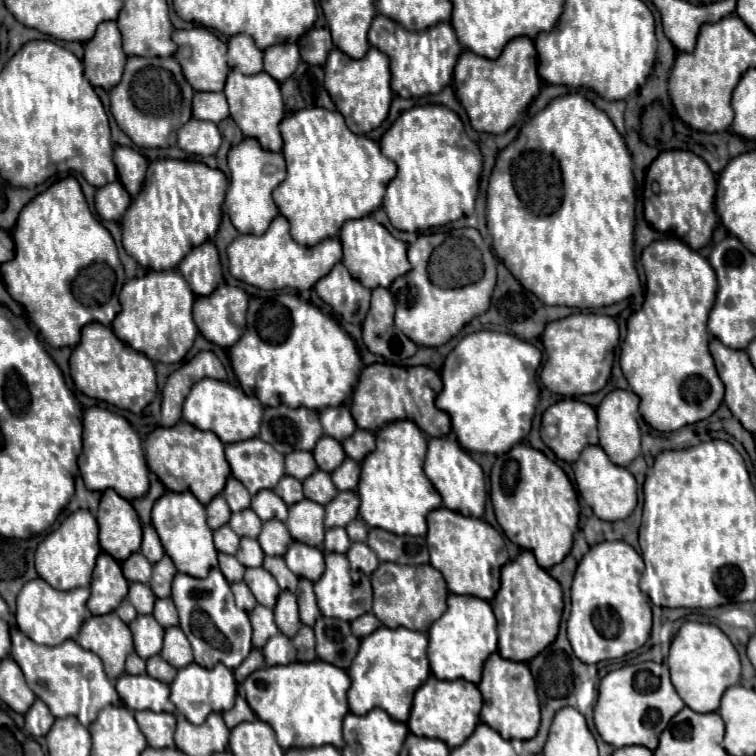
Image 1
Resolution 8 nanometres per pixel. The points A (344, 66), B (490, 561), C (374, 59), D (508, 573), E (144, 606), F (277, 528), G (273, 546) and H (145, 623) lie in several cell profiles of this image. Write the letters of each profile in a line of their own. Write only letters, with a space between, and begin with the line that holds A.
A C
B
D
E
F G
H

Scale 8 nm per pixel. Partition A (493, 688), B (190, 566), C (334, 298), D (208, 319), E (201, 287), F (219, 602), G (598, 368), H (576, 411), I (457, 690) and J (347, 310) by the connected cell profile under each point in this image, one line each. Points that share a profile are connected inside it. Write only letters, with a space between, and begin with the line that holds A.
A
B
C J
D
E
F
G
H
I

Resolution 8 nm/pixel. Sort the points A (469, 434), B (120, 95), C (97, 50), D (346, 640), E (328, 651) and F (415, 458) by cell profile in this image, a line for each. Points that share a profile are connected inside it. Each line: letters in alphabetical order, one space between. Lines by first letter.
A
B
C
D E
F

